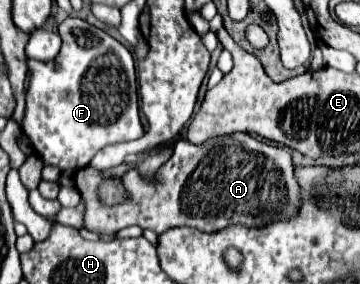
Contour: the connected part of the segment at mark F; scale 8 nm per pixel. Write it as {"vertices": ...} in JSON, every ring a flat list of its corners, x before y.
{"vertices":[[66,17,60,25,62,49,52,61,28,59,28,89,22,131,30,139,34,153,40,159,92,159,106,145,140,139,144,127,138,111,138,87,132,53,110,37,106,31,76,19]]}

